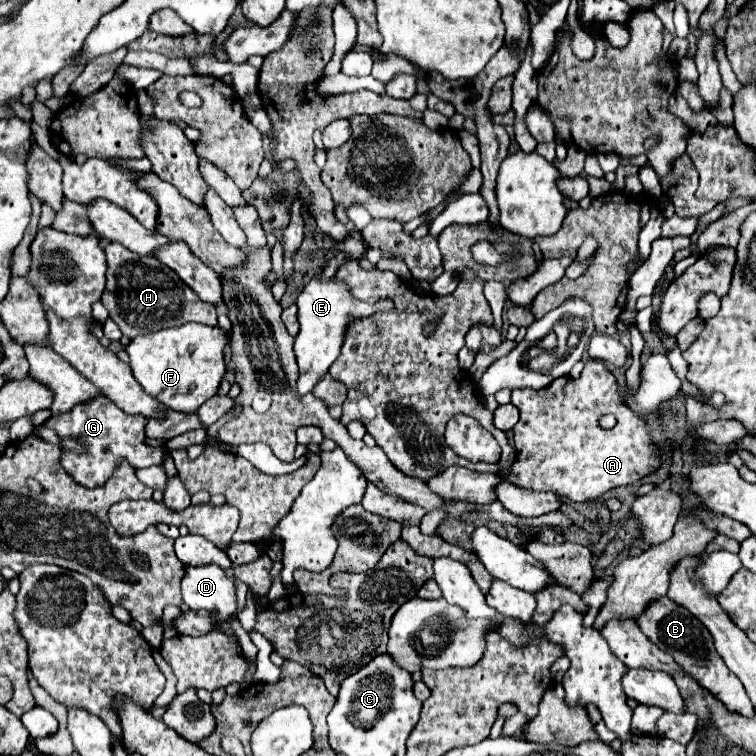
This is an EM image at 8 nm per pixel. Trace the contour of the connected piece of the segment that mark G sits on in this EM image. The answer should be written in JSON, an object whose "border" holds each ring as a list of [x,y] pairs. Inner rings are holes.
{"border":[[[100,394],[94,396],[94,400],[86,400],[86,404],[78,404],[78,408],[72,408],[70,412],[62,412],[62,416],[48,418],[44,424],[40,424],[40,428],[52,428],[60,436],[60,462],[68,476],[72,476],[74,482],[82,484],[84,488],[98,488],[110,480],[122,460],[128,460],[128,464],[136,470],[154,464],[160,466],[164,462],[168,450],[146,444],[146,422],[146,416],[128,416],[116,408],[112,400]]]}

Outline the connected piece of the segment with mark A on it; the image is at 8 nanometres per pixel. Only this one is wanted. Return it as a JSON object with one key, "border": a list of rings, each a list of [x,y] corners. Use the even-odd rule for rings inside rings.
{"border":[[[588,360],[580,378],[556,378],[548,388],[542,390],[514,390],[512,404],[520,410],[520,420],[514,426],[514,444],[516,444],[516,462],[512,468],[506,468],[508,480],[522,488],[530,488],[536,492],[556,492],[560,496],[570,498],[572,502],[588,502],[612,488],[628,486],[654,468],[658,468],[658,450],[654,448],[644,420],[636,416],[626,404],[618,400],[616,380],[612,374],[606,374],[606,366],[600,360]],[[604,414],[616,416],[616,426],[612,430],[604,430],[598,420]]]}

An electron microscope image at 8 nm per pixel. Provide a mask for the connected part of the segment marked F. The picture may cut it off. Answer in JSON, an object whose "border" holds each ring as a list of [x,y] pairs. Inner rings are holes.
{"border":[[[190,322],[178,328],[160,330],[156,334],[136,336],[126,346],[126,352],[130,356],[134,378],[150,396],[174,410],[196,412],[218,392],[220,380],[226,374],[226,344],[230,344],[230,334],[220,326],[210,328],[206,324]]]}

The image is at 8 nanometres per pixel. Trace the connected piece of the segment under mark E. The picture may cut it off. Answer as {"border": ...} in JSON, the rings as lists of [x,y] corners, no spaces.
{"border":[[[312,278],[312,282],[298,296],[296,304],[298,304],[300,332],[294,342],[294,354],[296,354],[298,368],[300,368],[298,394],[304,396],[304,394],[312,392],[312,388],[322,380],[322,376],[328,372],[332,362],[338,358],[340,346],[344,342],[346,326],[354,318],[364,318],[364,316],[374,314],[376,308],[370,304],[364,304],[360,300],[354,300],[352,294],[348,292],[346,284],[334,282],[334,280],[328,280],[322,284],[322,282],[318,282],[318,278]]]}

